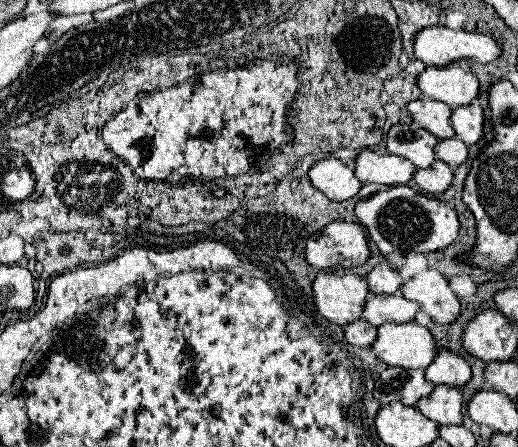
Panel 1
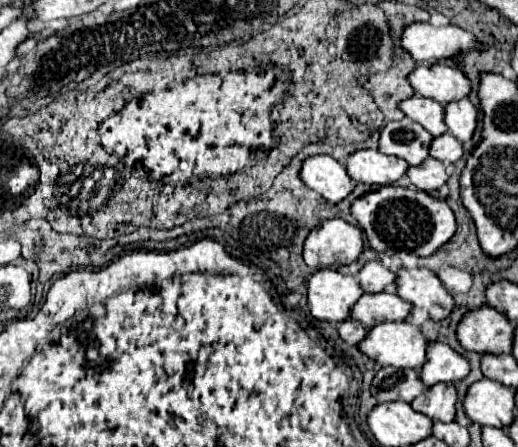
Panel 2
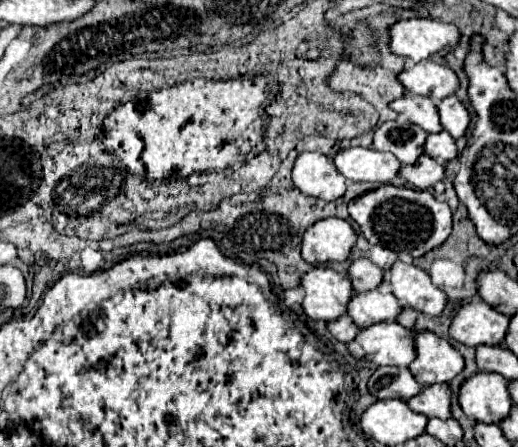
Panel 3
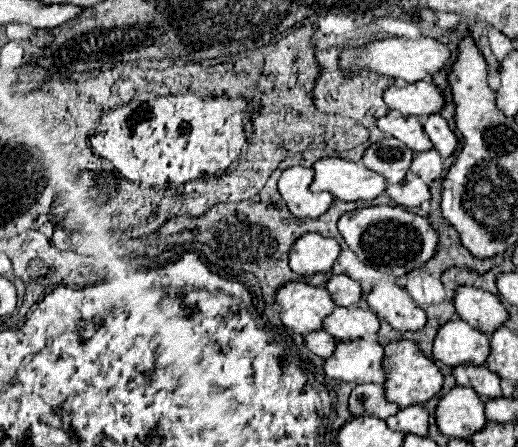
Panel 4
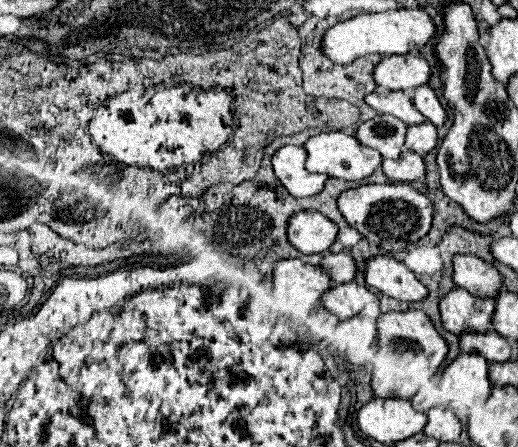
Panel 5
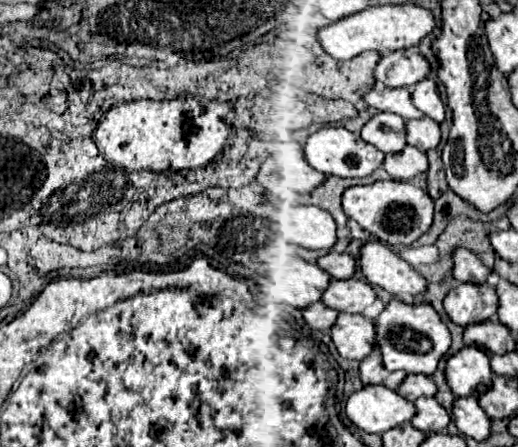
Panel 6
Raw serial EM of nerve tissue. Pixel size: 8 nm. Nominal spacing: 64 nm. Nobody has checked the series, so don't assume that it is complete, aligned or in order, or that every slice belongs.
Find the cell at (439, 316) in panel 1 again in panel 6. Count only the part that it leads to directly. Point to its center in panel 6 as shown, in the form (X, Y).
(383, 267)

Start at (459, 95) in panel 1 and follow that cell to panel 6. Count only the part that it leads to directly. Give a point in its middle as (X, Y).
(403, 69)

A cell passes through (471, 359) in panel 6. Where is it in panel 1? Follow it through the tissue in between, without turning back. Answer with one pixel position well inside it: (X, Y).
(488, 408)

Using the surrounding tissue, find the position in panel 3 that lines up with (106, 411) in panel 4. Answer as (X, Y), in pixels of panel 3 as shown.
(117, 396)

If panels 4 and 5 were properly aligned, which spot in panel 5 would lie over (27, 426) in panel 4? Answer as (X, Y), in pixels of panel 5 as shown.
(46, 418)

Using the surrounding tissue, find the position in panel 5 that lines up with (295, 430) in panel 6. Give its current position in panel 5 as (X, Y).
(302, 438)

